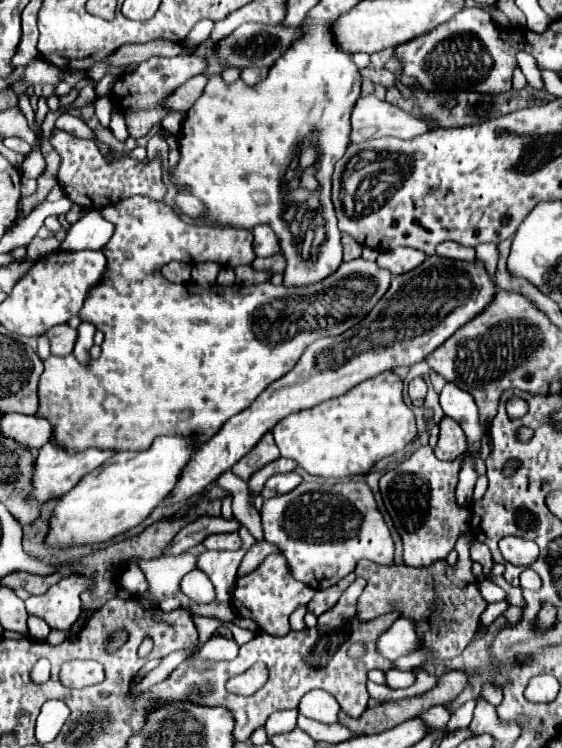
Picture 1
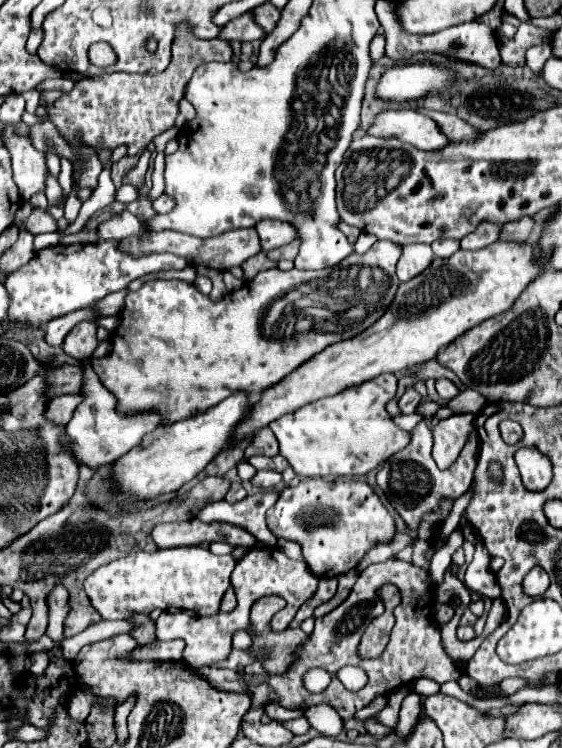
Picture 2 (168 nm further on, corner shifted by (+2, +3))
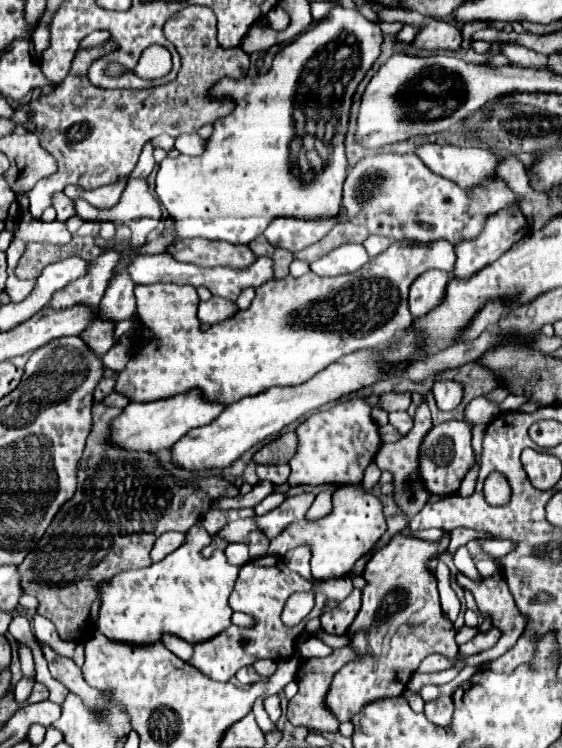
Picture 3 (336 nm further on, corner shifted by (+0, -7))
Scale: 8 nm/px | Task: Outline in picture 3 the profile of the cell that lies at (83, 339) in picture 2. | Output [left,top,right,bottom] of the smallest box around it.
[80,322,114,356]

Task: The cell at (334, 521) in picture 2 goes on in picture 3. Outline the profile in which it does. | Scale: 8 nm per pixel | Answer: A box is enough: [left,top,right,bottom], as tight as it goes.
[268,462,386,580]

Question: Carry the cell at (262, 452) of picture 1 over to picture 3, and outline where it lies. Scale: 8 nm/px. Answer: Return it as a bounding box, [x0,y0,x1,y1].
[254,432,296,464]

